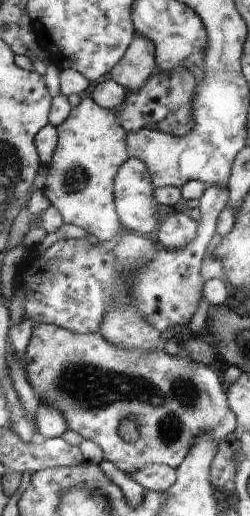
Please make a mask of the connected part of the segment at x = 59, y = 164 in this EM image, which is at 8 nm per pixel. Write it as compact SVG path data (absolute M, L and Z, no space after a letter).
M91 97L81 99L70 111L68 118L58 127L58 143L51 162L46 164L47 177L42 188L45 198L61 214L65 224L75 224L97 237L99 243L119 237L122 224L116 213L114 180L119 167L129 158L127 154L126 130L119 124L117 116L109 109L101 108Z

